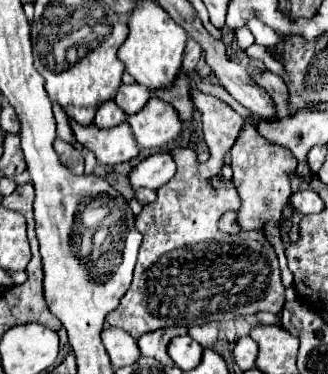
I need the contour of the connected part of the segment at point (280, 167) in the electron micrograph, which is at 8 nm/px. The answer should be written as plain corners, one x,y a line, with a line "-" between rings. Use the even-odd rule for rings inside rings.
254,122
244,124
244,128
240,130
234,146
230,148
230,158
232,158
230,166
234,170
232,182
236,184
238,194
242,198
242,206
238,210
238,224
240,224
242,230
256,230
256,228
262,228
266,224
268,240
276,246
276,254
280,258
282,284
286,288
292,288
294,276
292,276
292,272
288,270
288,264
286,264
284,244
282,244
280,230
278,230
276,222
280,218
282,206
288,202
288,198
292,194
290,176
296,170
296,158
292,156
292,152
286,146
278,146
278,144
262,138

